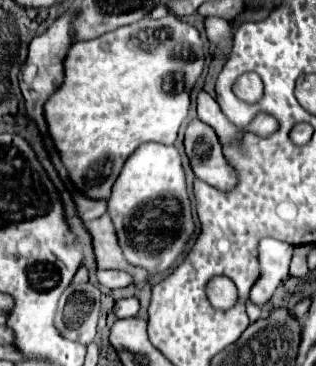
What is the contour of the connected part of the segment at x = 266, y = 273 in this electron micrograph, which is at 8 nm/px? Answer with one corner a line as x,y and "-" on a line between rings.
261,238
259,246
259,278
255,282
255,286
251,288
251,302
263,306
271,294
275,292
277,284
287,278
287,270
293,258
293,246
287,242
279,242
275,238

